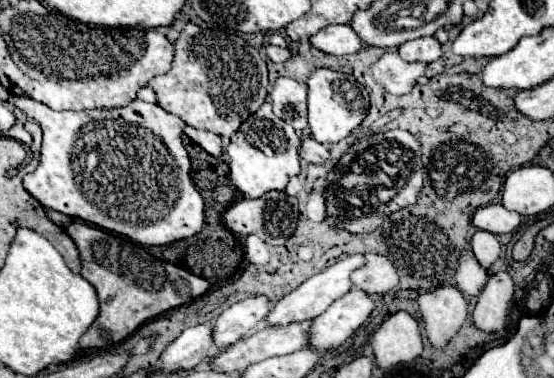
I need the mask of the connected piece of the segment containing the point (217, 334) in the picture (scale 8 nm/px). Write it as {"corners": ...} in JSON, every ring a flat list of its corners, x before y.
{"corners":[[256,294,250,298,244,298,240,302,230,304,214,324,214,344,220,348,226,348,234,344,236,340,252,334,258,330,270,312,272,304,268,296]]}

